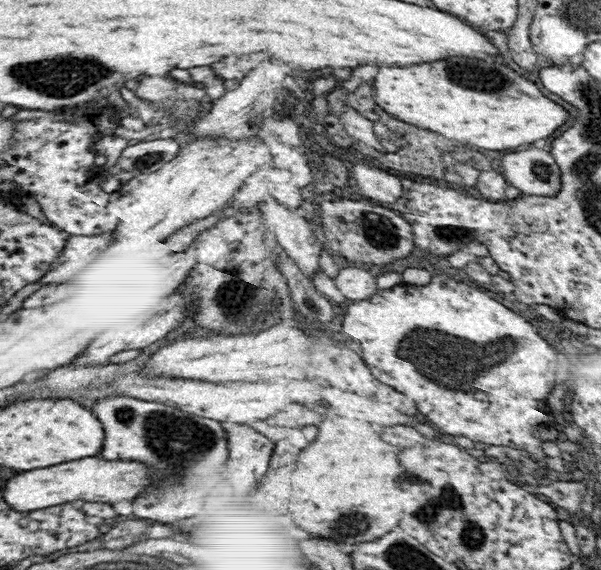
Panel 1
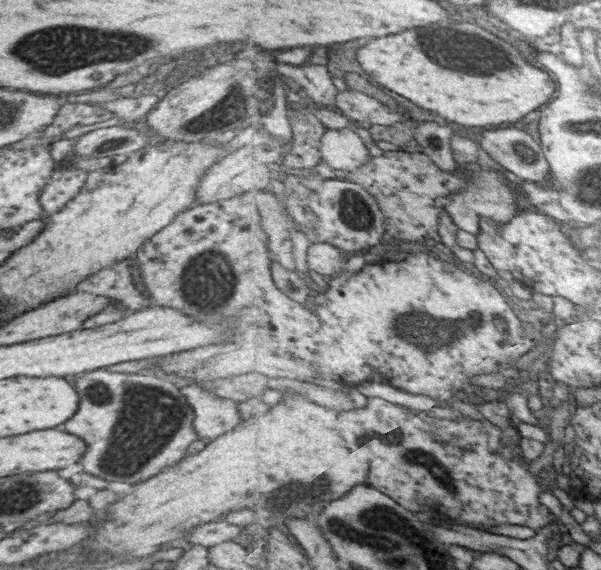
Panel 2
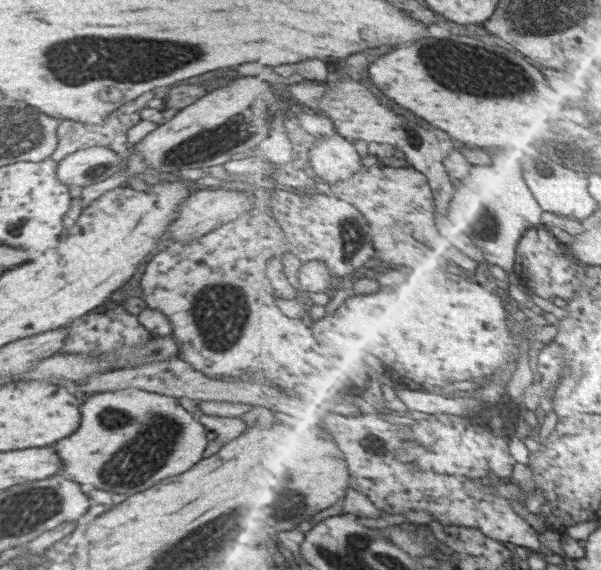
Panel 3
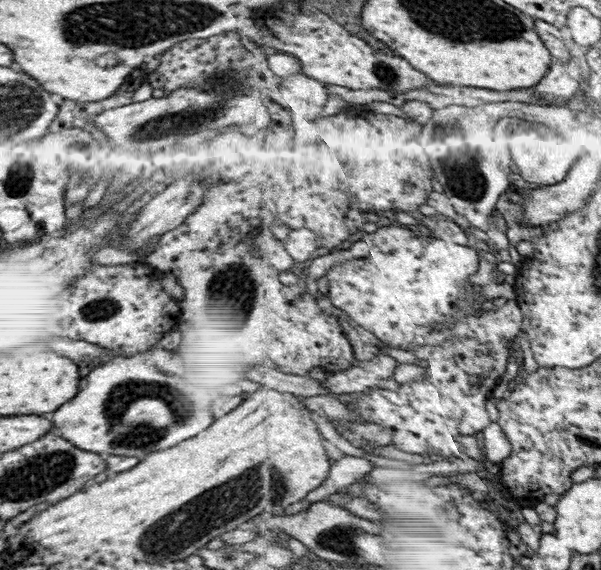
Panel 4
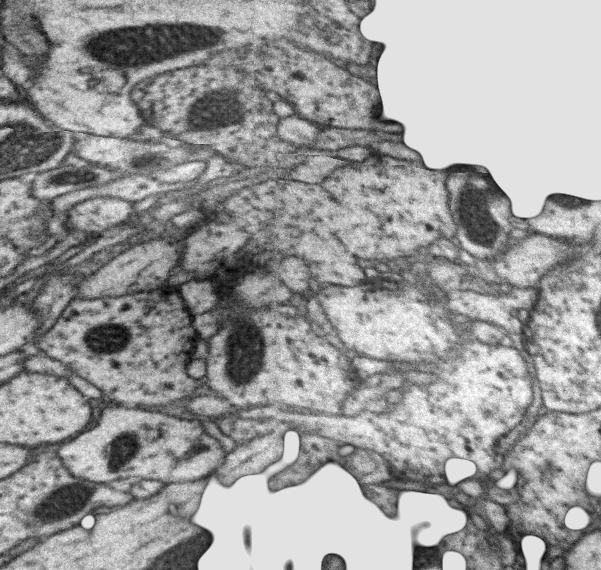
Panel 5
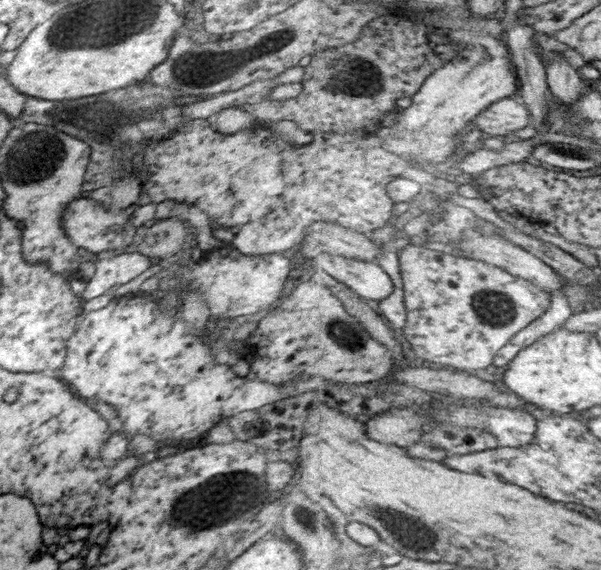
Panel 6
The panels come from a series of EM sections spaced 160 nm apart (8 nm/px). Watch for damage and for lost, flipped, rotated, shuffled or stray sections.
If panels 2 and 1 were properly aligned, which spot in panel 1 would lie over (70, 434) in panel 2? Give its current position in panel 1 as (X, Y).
(103, 465)

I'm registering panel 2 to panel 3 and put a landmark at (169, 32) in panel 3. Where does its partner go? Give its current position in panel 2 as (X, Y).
(158, 16)

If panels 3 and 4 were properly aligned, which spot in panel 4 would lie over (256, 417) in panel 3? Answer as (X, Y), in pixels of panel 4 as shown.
(262, 383)

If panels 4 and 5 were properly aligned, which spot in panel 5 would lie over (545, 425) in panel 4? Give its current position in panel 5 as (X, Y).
(567, 474)

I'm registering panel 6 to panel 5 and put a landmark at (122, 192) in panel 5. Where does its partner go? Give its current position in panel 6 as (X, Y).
(471, 156)

